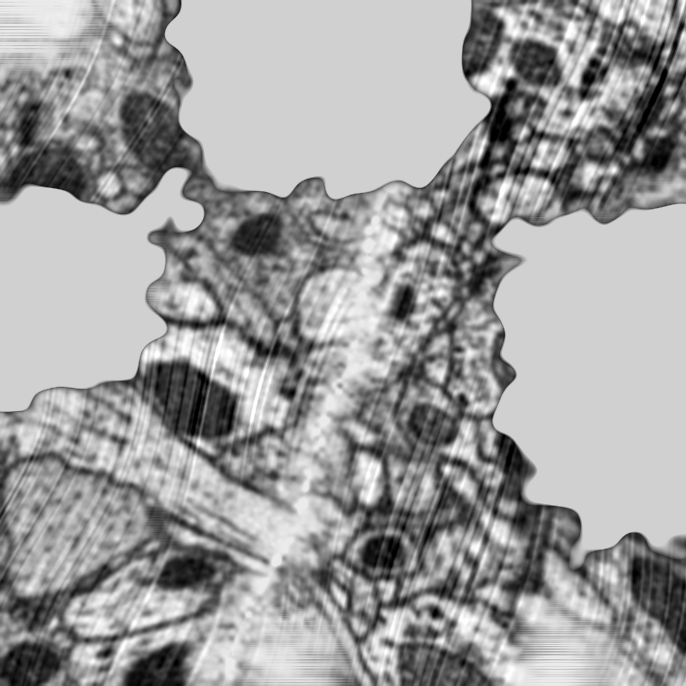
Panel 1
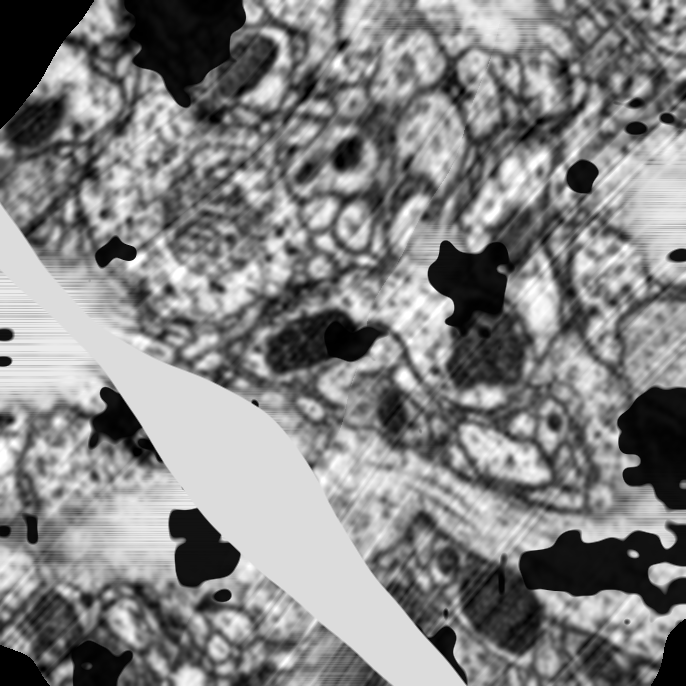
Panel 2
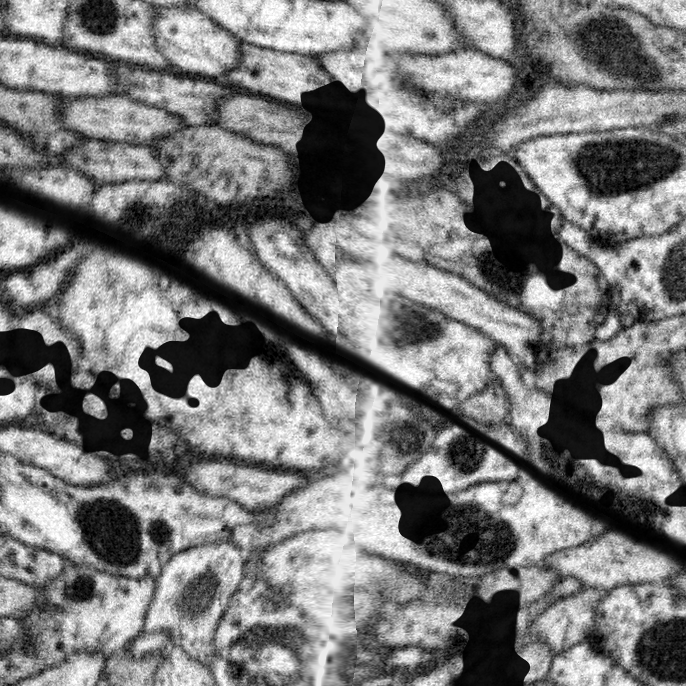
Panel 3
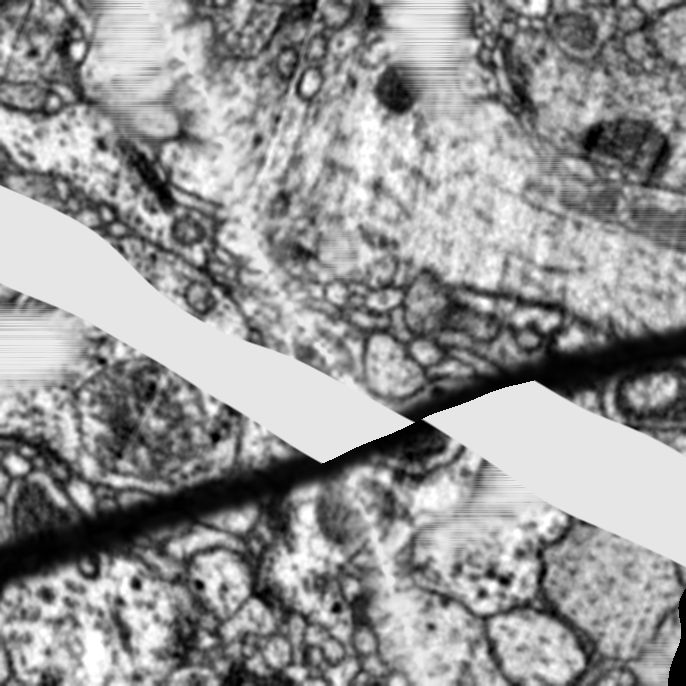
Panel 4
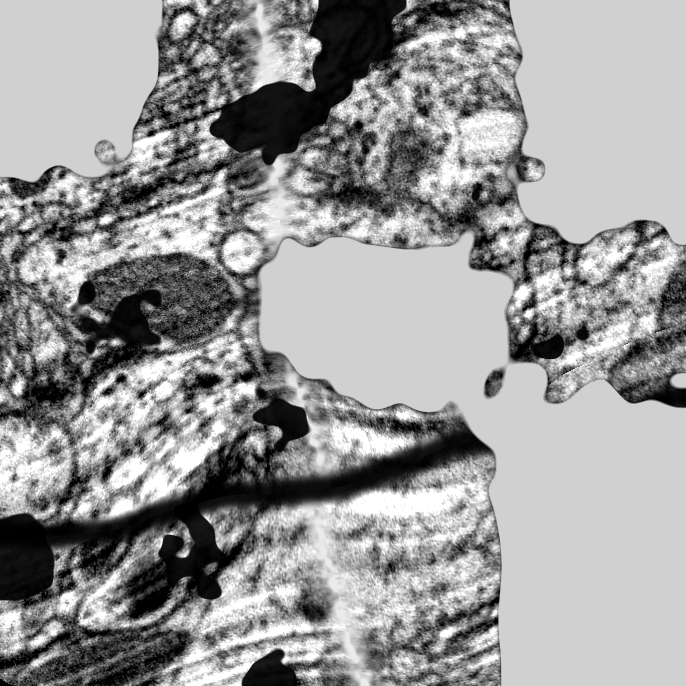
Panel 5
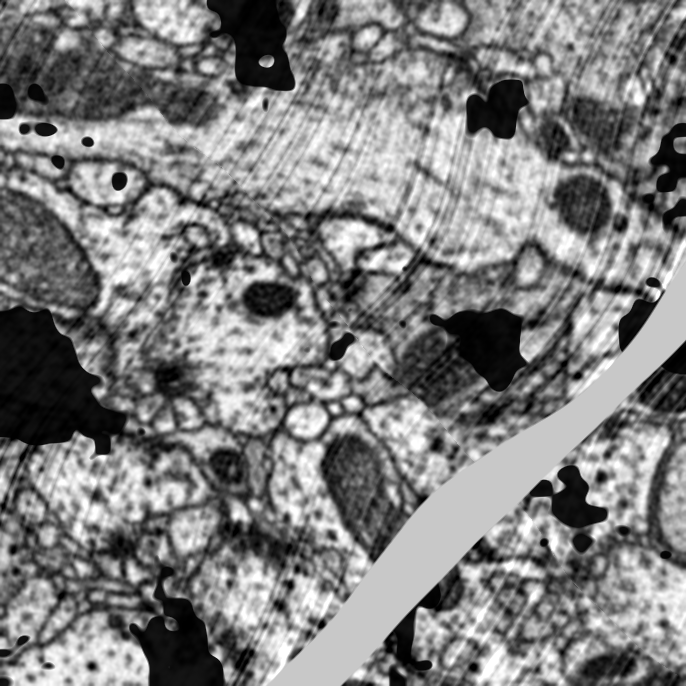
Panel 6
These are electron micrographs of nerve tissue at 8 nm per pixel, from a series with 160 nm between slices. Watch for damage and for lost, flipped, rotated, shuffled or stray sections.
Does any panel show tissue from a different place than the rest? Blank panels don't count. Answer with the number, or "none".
3

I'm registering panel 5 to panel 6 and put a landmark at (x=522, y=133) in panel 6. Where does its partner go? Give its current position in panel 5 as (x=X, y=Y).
(x=393, y=631)

